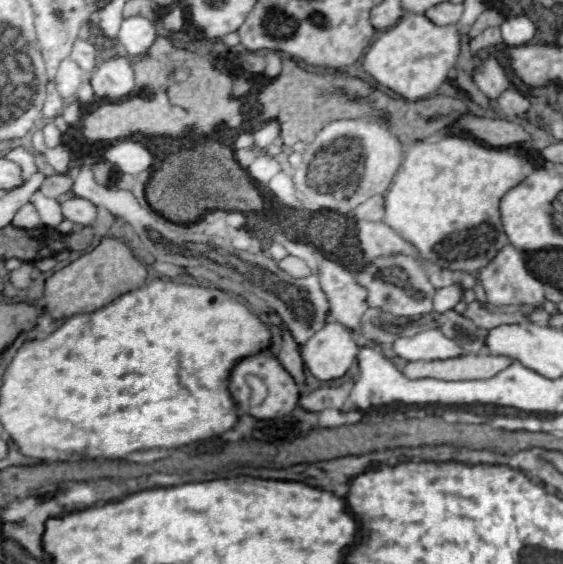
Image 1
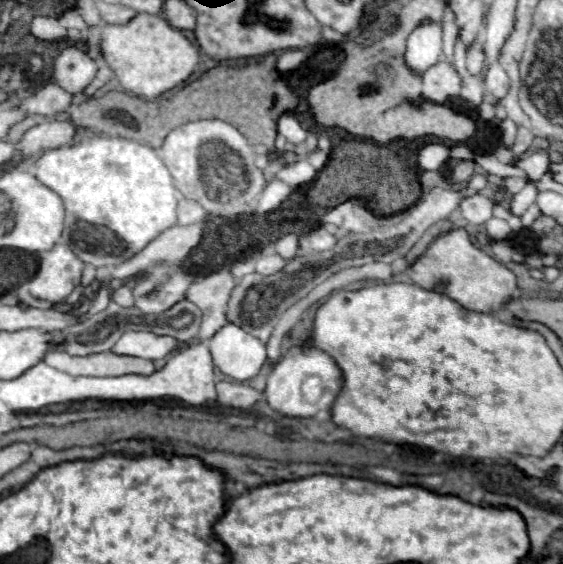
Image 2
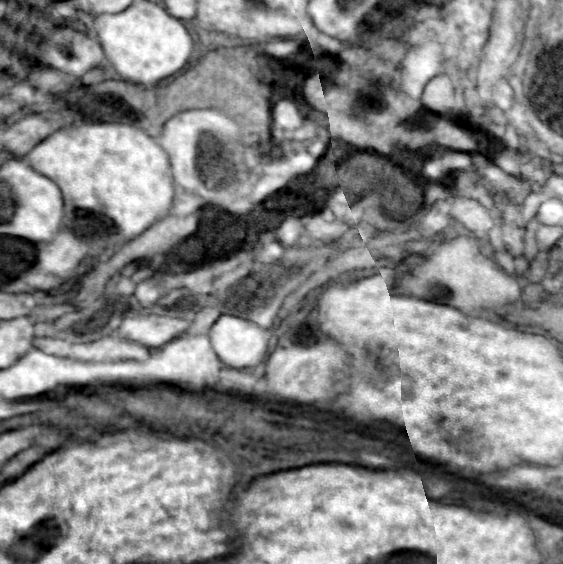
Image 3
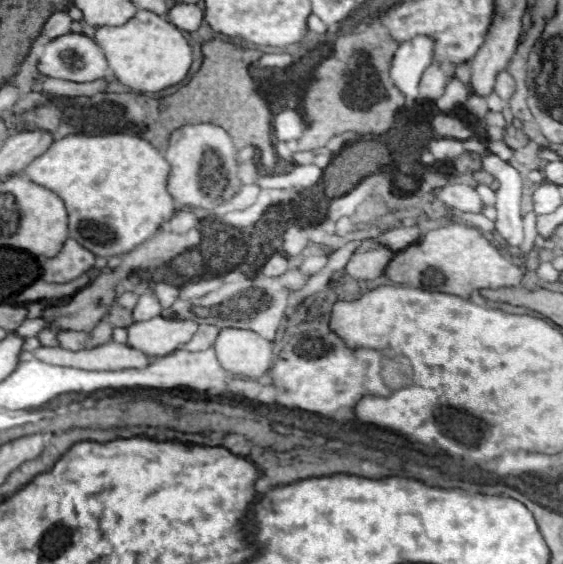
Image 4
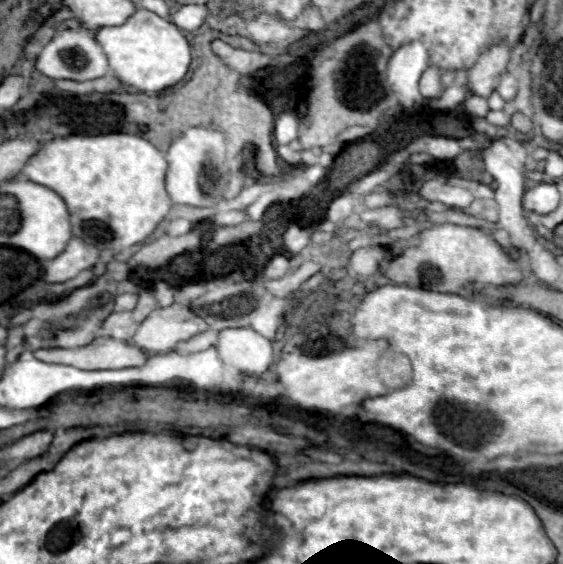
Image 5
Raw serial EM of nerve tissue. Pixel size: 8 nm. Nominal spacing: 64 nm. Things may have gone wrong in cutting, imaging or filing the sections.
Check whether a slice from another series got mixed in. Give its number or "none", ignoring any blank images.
none

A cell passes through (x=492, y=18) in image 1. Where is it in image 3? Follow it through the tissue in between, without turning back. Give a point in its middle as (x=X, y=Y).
(x=64, y=9)

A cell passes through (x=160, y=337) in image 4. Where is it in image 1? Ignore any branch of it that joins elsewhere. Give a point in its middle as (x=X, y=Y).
(x=431, y=345)

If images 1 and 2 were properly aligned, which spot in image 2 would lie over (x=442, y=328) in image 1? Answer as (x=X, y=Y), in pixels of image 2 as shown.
(x=120, y=328)

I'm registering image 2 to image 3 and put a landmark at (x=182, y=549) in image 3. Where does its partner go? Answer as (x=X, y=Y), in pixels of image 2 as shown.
(x=185, y=561)

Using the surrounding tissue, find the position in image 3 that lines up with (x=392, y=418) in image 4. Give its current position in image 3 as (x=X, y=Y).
(x=389, y=406)

